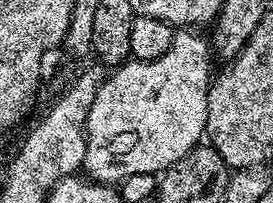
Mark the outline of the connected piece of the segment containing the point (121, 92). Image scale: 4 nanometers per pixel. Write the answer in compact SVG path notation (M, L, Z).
M180 28L172 35L170 48L158 60L146 60L137 62L129 60L123 66L117 66L105 77L104 82L98 88L98 96L94 96L94 104L90 104L90 114L84 125L84 132L88 135L86 140L86 156L84 157L83 173L93 182L105 184L118 184L126 180L126 176L134 176L137 172L163 172L170 164L182 160L186 152L190 152L195 146L201 145L206 134L206 120L208 119L208 87L213 77L212 62L214 55L210 49L207 37L200 35L201 31L196 28Z

